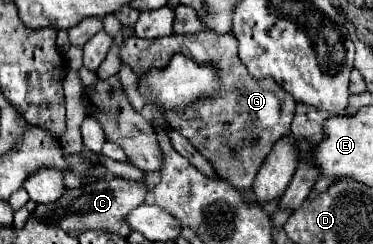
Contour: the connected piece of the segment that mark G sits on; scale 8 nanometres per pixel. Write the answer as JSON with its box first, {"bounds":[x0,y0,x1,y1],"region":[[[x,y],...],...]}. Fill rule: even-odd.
{"bounds":[120,30,294,190],"region":[[[212,30],[192,36],[166,36],[156,40],[142,40],[142,38],[128,38],[120,44],[120,58],[124,64],[128,64],[134,74],[144,74],[144,70],[152,68],[164,68],[168,60],[174,54],[184,54],[188,58],[194,58],[200,64],[216,64],[220,66],[220,92],[216,98],[206,98],[196,102],[192,108],[184,112],[168,112],[164,114],[168,124],[180,132],[184,138],[190,140],[190,144],[204,154],[214,164],[214,170],[218,170],[220,176],[224,176],[228,182],[232,182],[236,188],[250,190],[254,176],[282,136],[290,134],[290,122],[294,118],[294,98],[280,90],[270,80],[256,80],[252,78],[244,64],[238,58],[238,44],[232,34],[216,34]]]}

